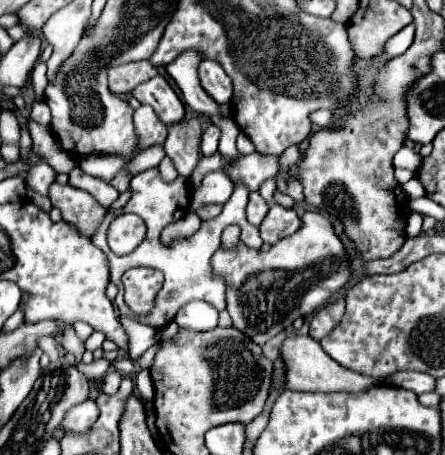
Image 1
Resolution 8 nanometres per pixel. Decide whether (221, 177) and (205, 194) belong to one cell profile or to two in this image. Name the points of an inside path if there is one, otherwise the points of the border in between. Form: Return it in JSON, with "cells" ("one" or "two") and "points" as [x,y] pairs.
{"cells":"one","points":[[217,191]]}

